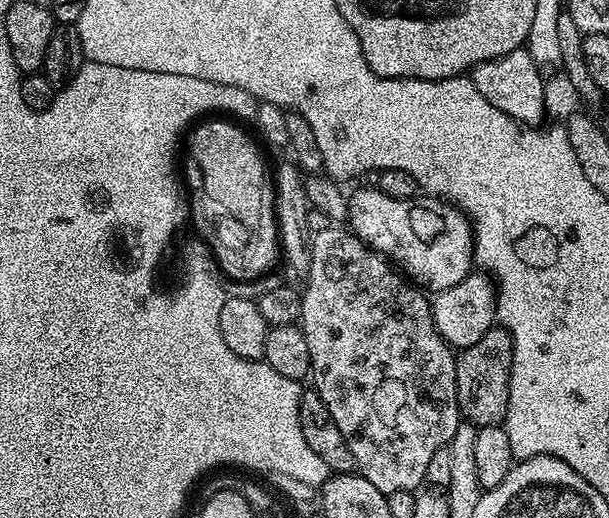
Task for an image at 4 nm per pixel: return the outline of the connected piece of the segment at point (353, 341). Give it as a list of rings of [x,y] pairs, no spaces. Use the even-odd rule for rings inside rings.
[[[331,225],[328,229],[324,229],[324,233],[313,233],[310,240],[310,268],[306,271],[304,282],[306,282],[306,288],[303,286],[300,291],[302,297],[300,326],[308,341],[310,375],[312,380],[314,379],[312,387],[318,392],[320,401],[328,405],[328,413],[332,413],[332,421],[336,421],[336,429],[344,433],[344,441],[348,441],[348,449],[352,449],[357,474],[372,481],[372,485],[376,485],[376,489],[383,491],[386,496],[397,491],[414,491],[421,488],[426,478],[428,461],[432,461],[436,449],[449,444],[460,422],[456,397],[456,365],[454,364],[456,355],[436,329],[431,300],[417,286],[407,282],[379,252],[373,251],[353,231],[342,225]]]

